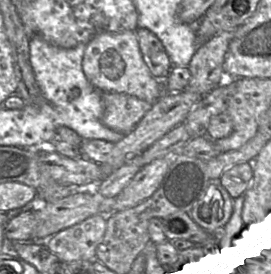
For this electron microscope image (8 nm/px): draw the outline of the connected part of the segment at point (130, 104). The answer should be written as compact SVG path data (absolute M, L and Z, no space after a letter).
M101 92L101 98L103 124L125 135L133 131L152 108L152 104L124 93Z

